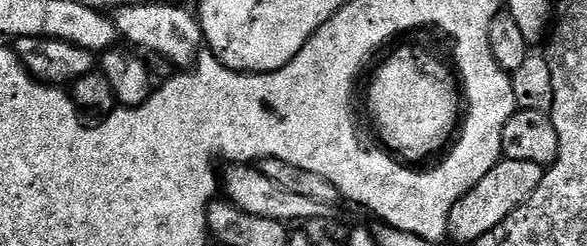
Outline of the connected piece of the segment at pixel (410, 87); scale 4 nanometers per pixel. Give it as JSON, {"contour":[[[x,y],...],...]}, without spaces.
{"contour":[[[405,46],[402,50],[395,51],[378,68],[377,75],[369,86],[369,110],[377,121],[377,130],[381,133],[382,140],[385,141],[384,149],[400,156],[406,163],[425,164],[428,163],[425,162],[428,158],[436,159],[458,133],[459,123],[463,118],[463,94],[459,89],[456,73],[446,66],[429,50],[416,50],[413,46]]]}

